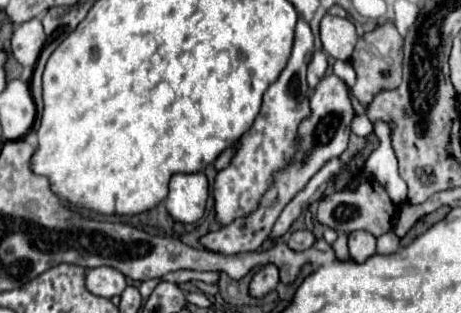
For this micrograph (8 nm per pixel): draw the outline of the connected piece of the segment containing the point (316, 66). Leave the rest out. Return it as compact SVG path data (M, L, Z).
M316 49L314 55L312 55L312 61L308 65L308 85L310 85L310 89L314 89L318 85L318 81L324 77L326 69L328 69L326 53L322 49Z

